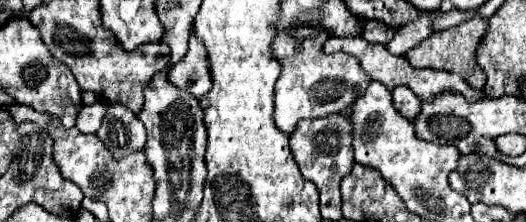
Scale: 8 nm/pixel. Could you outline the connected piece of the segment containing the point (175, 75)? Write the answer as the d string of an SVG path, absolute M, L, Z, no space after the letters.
M189 36L189 52L177 64L173 64L167 72L169 82L177 88L191 92L195 98L201 98L209 92L213 80L209 78L209 60L205 56L205 44L197 40L197 36Z

